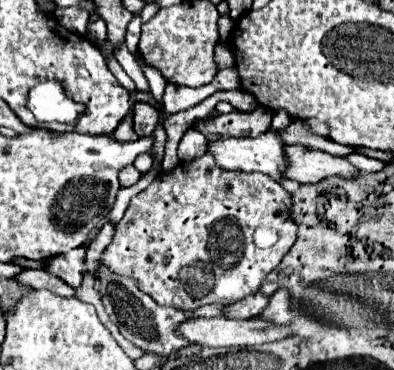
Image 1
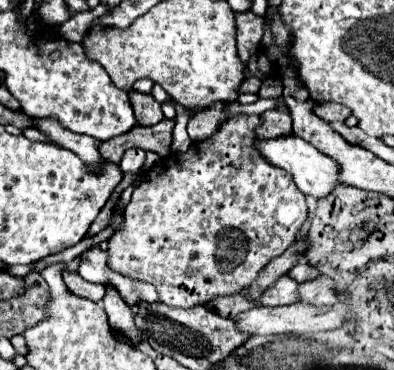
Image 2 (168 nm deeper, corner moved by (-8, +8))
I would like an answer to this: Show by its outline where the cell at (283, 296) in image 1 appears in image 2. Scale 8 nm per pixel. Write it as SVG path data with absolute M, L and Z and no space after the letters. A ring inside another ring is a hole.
M314 278L308 282L302 282L298 286L300 300L310 302L310 304L334 304L334 282L328 278Z

